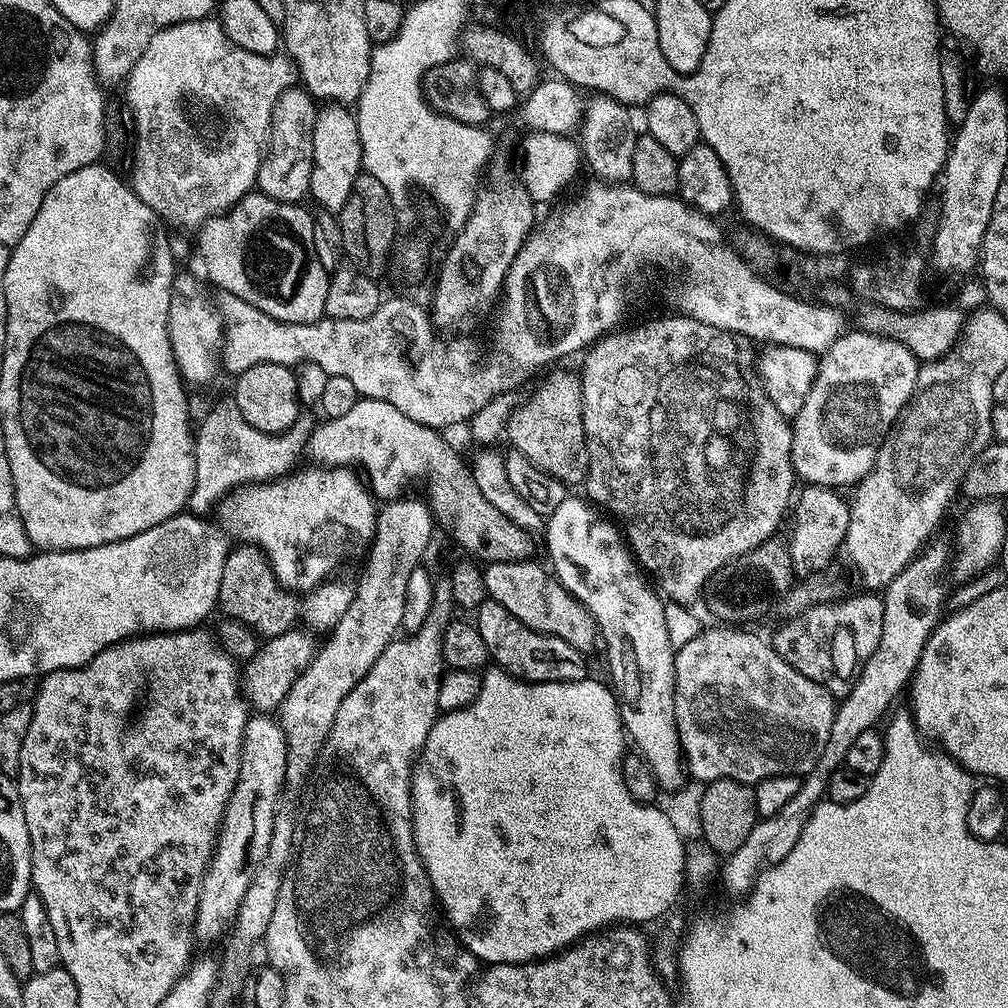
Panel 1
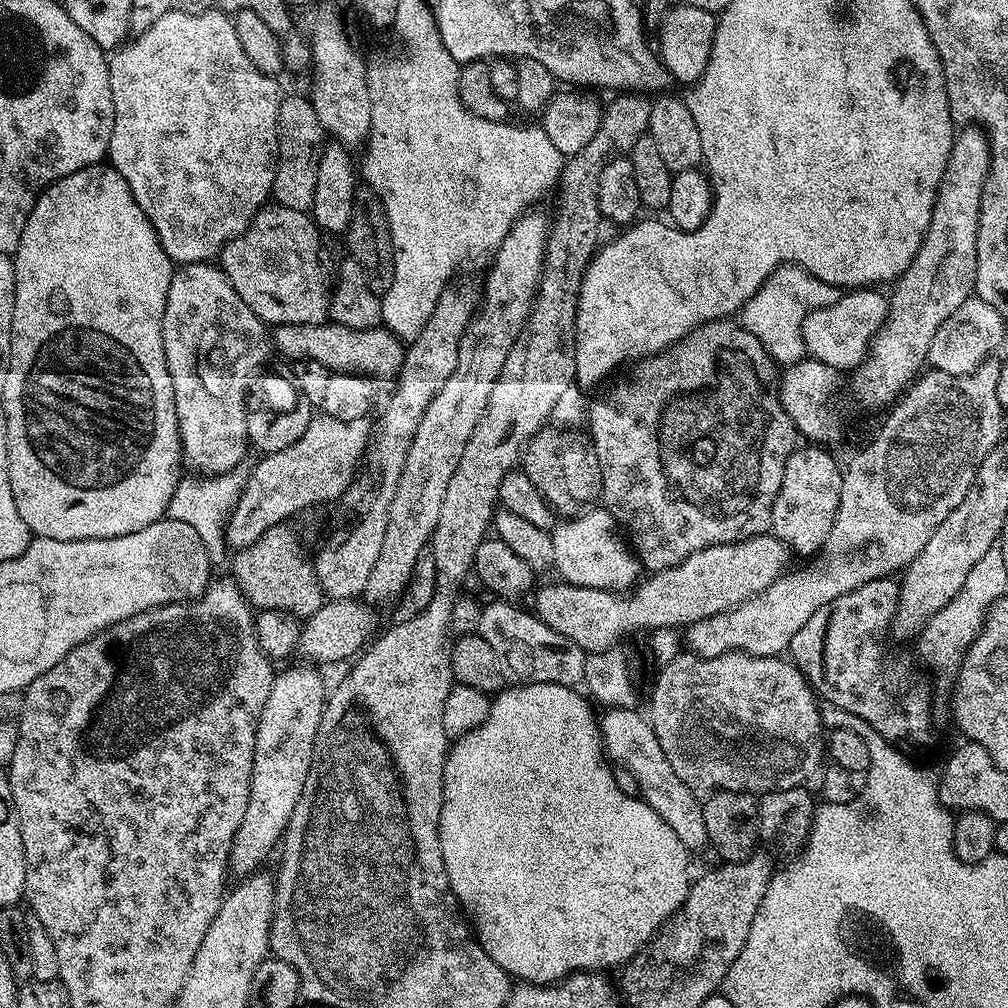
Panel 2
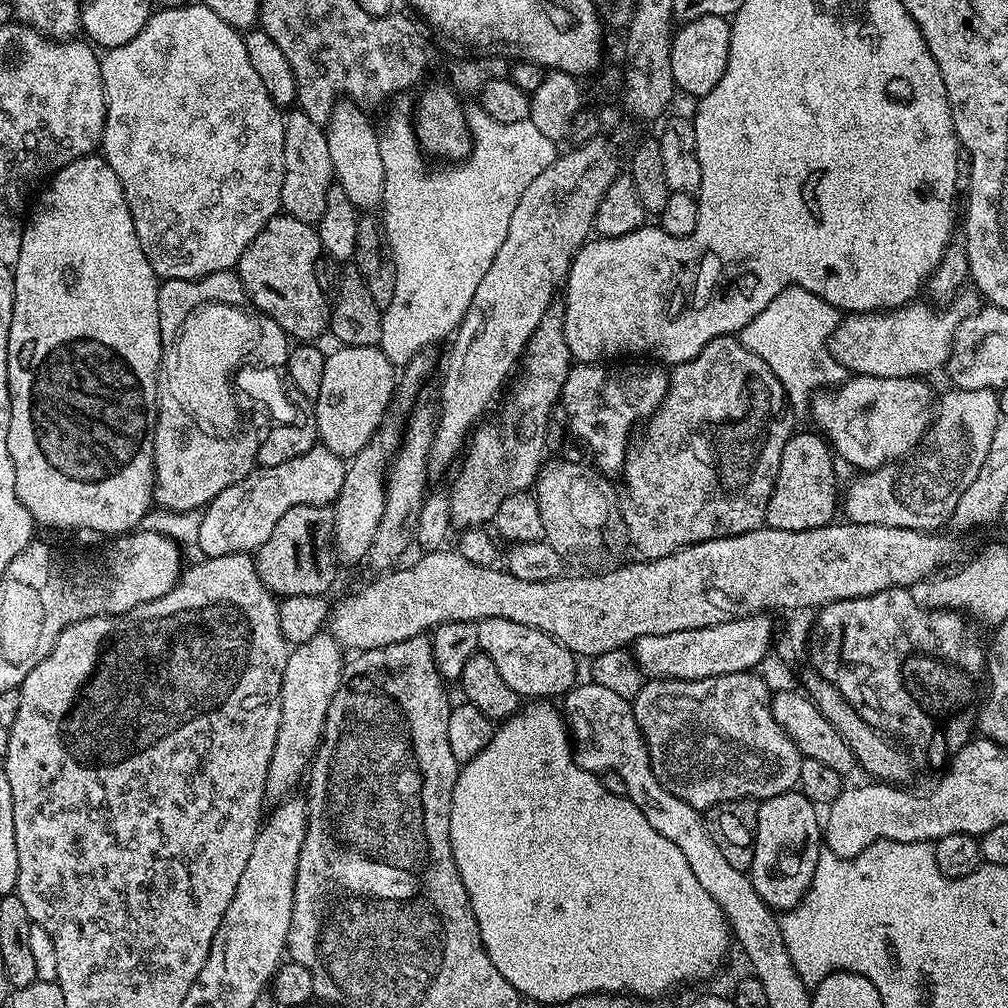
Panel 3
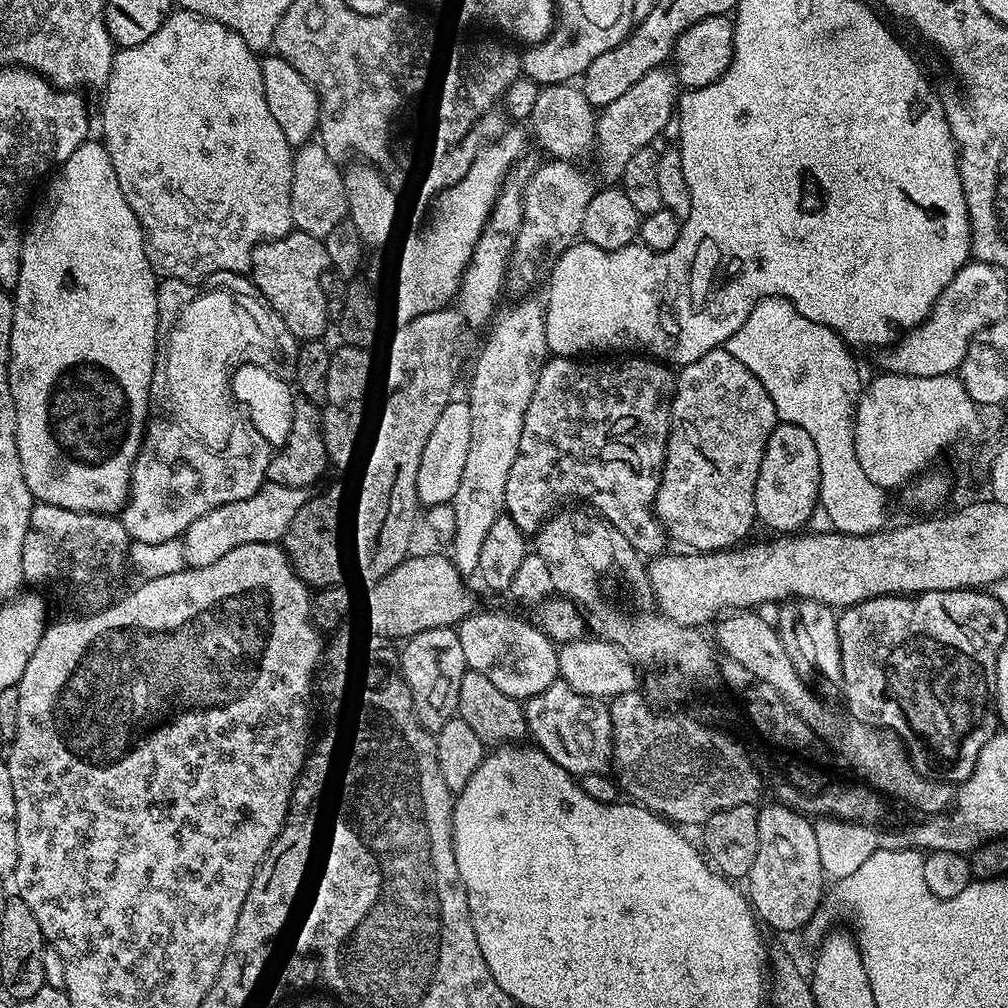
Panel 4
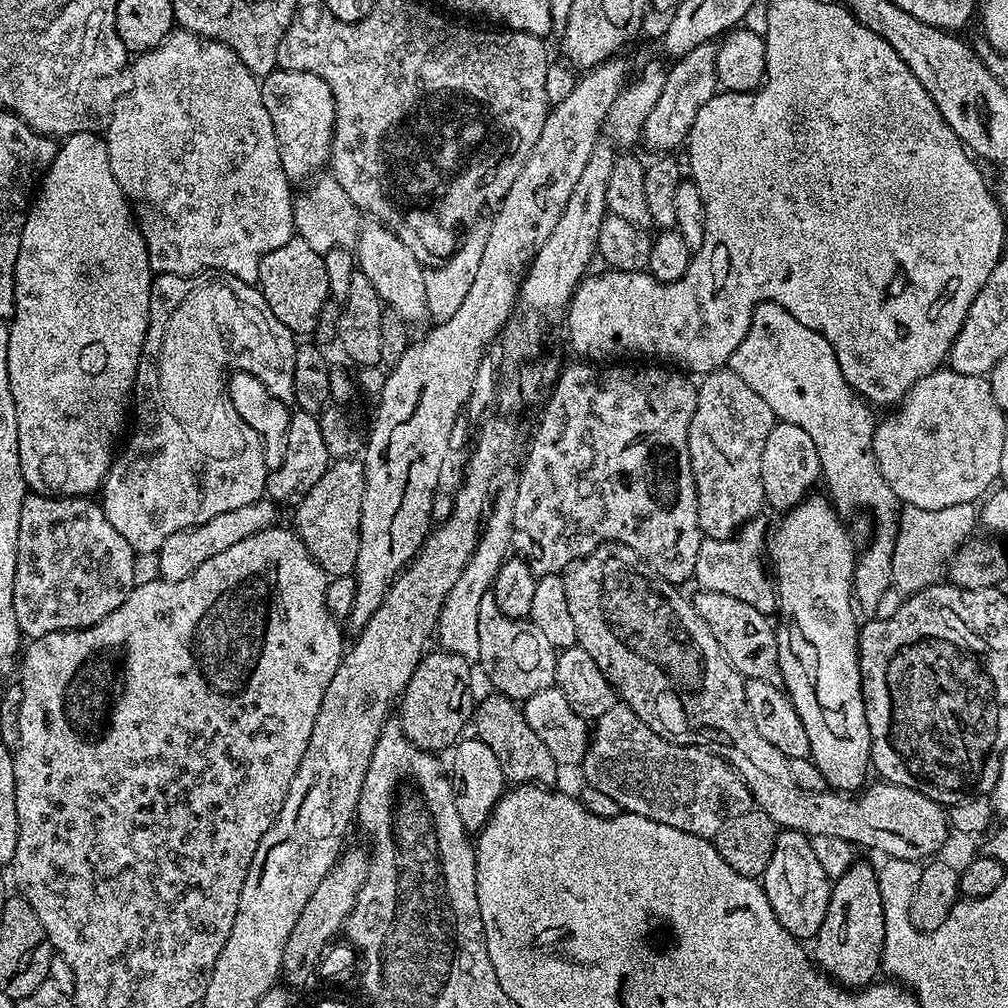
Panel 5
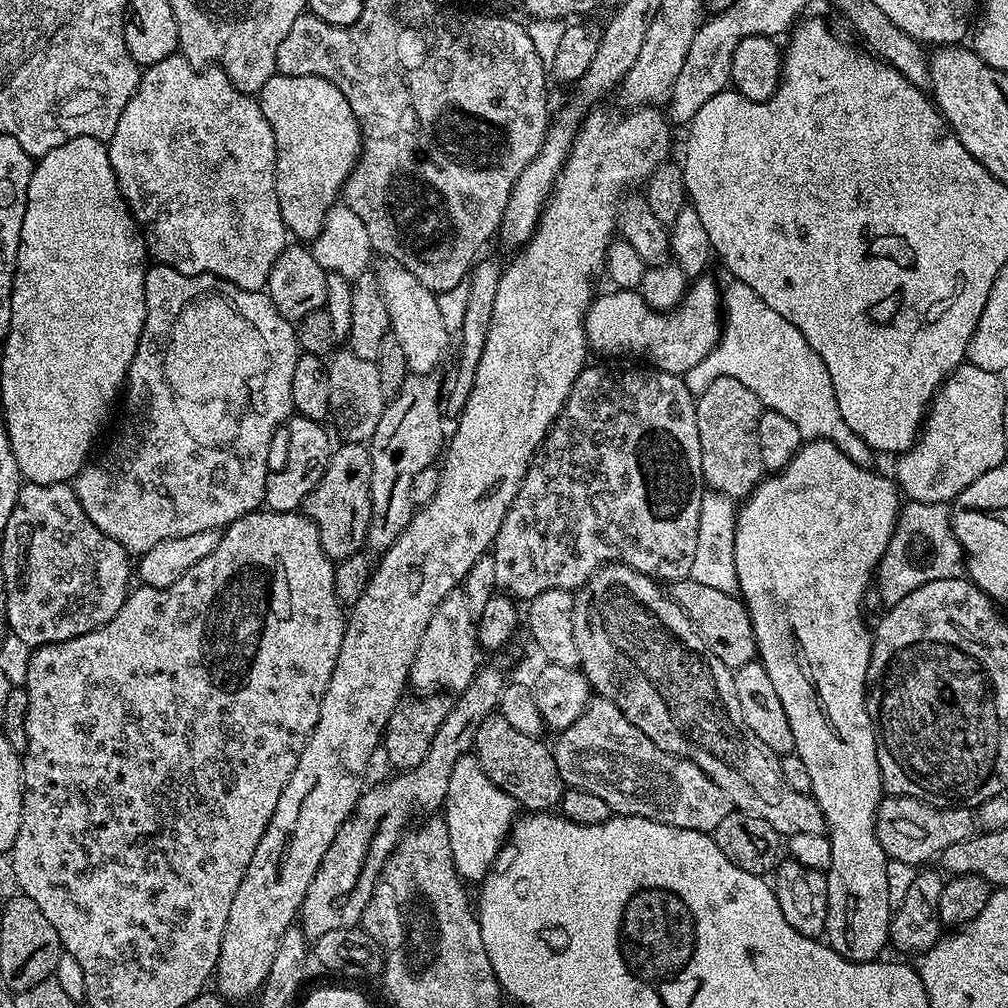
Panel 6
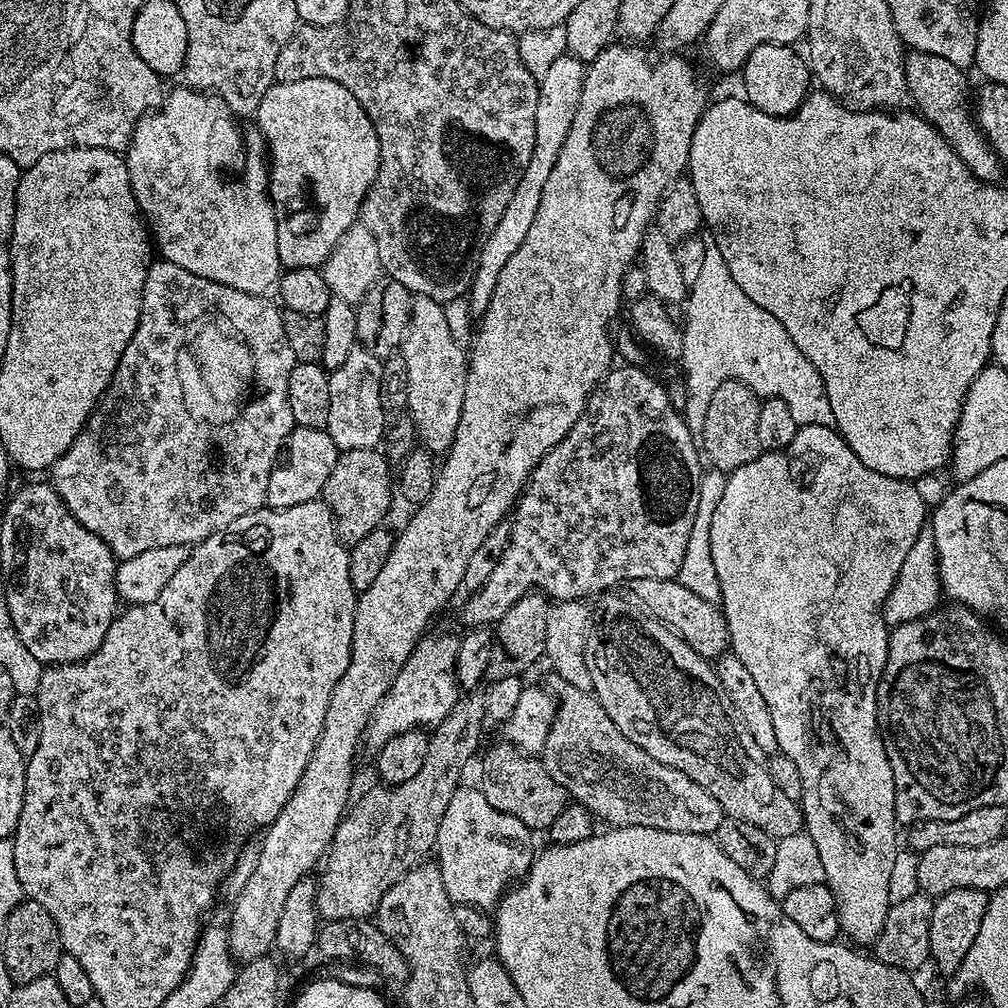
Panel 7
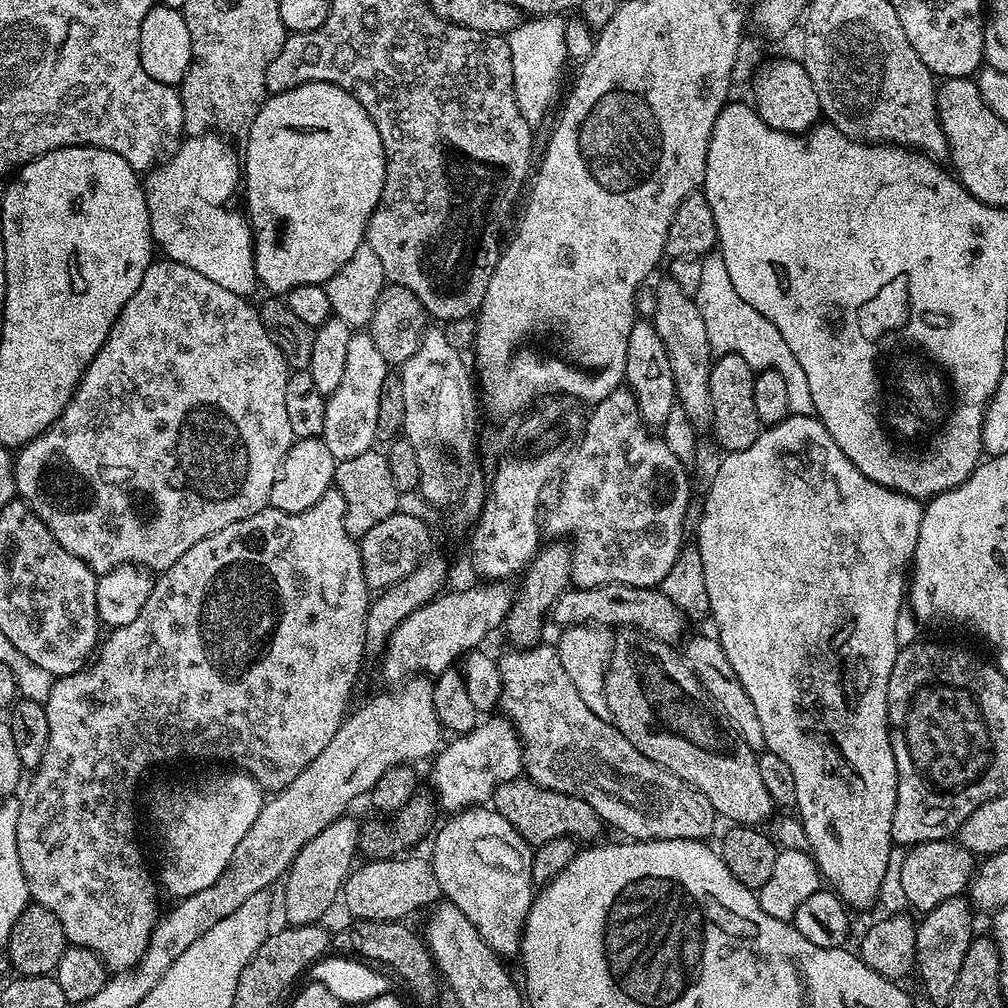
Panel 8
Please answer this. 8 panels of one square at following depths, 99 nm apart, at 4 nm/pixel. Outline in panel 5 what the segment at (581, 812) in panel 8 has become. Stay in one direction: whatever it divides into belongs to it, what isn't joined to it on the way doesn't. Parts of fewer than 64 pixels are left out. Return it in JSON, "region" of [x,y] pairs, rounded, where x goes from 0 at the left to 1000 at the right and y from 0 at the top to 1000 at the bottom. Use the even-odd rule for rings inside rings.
{"region":[[[484,688],[479,691],[486,702],[480,702],[473,697],[470,702],[470,718],[472,716],[471,733],[482,736],[486,744],[490,744],[490,752],[494,752],[494,760],[498,760],[501,775],[513,778],[534,778],[537,780],[551,779],[554,759],[552,753],[542,744],[542,736],[526,724],[517,699],[512,697],[506,702],[502,690]]]}

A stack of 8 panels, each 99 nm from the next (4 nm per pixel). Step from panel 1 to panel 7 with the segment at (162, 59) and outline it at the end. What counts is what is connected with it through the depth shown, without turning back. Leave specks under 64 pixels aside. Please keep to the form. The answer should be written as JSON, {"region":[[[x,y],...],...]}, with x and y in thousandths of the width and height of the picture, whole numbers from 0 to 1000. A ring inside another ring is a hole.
{"region":[[[186,85],[178,86],[179,87],[173,88],[172,91],[170,88],[170,90],[168,90],[166,94],[164,94],[163,102],[160,103],[154,111],[141,116],[141,118],[139,118],[135,122],[135,128],[132,129],[131,136],[129,137],[129,141],[127,142],[127,146],[122,152],[123,164],[125,165],[125,169],[129,173],[129,188],[131,189],[131,191],[133,192],[133,196],[137,200],[137,204],[139,205],[139,212],[140,214],[142,214],[143,221],[149,231],[150,237],[153,239],[154,249],[158,251],[158,253],[162,255],[162,257],[173,260],[173,264],[181,264],[181,268],[188,268],[188,272],[196,272],[196,276],[206,277],[208,280],[216,280],[220,284],[228,284],[232,288],[240,288],[244,292],[261,294],[267,289],[265,286],[268,285],[269,282],[271,285],[271,283],[273,283],[275,279],[277,279],[280,273],[280,263],[278,261],[278,257],[276,256],[276,224],[274,223],[274,209],[272,208],[272,204],[270,203],[270,195],[266,192],[266,161],[264,158],[264,144],[257,134],[251,133],[251,135],[247,137],[246,144],[244,144],[242,147],[242,168],[240,168],[239,171],[231,177],[231,179],[221,179],[221,177],[218,175],[198,175],[198,146],[200,146],[201,143],[203,143],[203,145],[206,147],[216,146],[218,143],[217,135],[230,135],[233,133],[234,127],[232,124],[229,123],[229,121],[231,122],[231,120],[228,118],[228,112],[226,108],[223,107],[221,101],[216,96],[192,87],[188,87]]]}

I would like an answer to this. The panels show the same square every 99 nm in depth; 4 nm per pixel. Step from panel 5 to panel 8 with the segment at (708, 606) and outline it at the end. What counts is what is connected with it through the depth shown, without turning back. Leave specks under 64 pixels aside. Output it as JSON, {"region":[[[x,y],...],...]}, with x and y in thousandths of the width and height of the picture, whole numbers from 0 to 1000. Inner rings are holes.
{"region":[[[598,579],[592,583],[564,582],[563,587],[553,593],[552,600],[546,605],[546,611],[549,616],[552,614],[556,621],[578,618],[626,621],[665,640],[672,638],[671,634],[678,629],[679,617],[681,618],[679,606],[654,582],[630,583],[624,579]]]}

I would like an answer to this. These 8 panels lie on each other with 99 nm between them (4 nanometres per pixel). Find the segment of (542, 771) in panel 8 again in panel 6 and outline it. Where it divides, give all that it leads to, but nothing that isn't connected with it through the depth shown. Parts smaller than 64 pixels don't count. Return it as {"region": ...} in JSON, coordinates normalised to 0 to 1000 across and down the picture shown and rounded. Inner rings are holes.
{"region":[[[594,692],[584,694],[573,716],[551,733],[552,759],[561,779],[597,792],[607,808],[632,810],[670,821],[708,823],[712,819],[710,804],[706,804],[711,801],[712,787],[706,773],[688,760],[688,756],[649,740],[609,696]],[[690,802],[702,803],[690,806]]]}

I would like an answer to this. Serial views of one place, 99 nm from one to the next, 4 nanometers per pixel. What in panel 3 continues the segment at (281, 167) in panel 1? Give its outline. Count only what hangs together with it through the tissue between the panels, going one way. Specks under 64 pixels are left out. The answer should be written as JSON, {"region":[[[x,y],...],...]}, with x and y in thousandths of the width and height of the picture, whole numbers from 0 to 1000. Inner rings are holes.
{"region":[[[297,109],[282,115],[282,172],[278,205],[296,220],[316,223],[323,212],[323,192],[331,186],[327,145],[323,145],[323,130],[312,117]]]}

